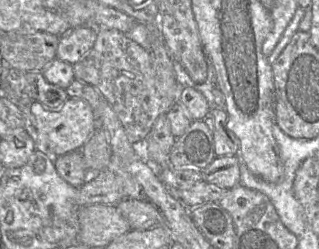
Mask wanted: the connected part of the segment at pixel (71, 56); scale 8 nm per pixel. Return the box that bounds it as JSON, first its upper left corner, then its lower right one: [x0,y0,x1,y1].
[56,25,97,65]

